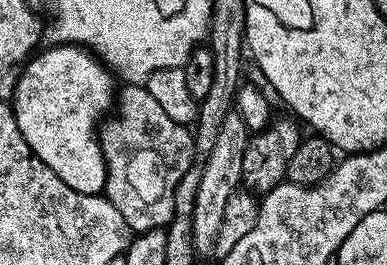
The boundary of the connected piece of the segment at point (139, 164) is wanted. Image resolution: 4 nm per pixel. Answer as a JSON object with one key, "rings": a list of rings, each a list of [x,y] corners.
{"rings":[[[127,84],[118,91],[117,105],[110,117],[98,127],[97,133],[107,169],[105,196],[115,205],[117,212],[125,216],[128,228],[135,234],[144,234],[168,227],[175,214],[174,189],[197,158],[192,131],[187,126],[169,120],[161,104],[149,96],[146,85]]]}

